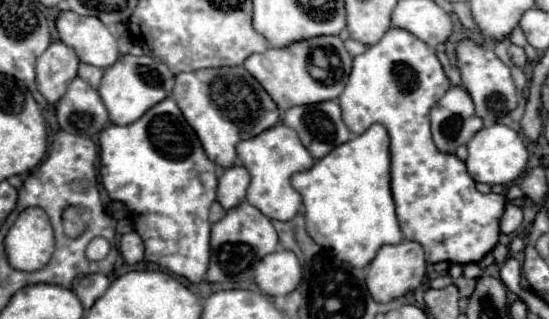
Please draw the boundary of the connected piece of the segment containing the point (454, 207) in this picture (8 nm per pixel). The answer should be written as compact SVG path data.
M389 28L377 44L369 46L363 54L353 58L353 70L343 94L339 96L339 104L343 110L343 122L353 134L363 134L375 122L381 122L389 130L391 190L405 238L419 242L425 250L425 260L431 264L441 260L469 264L479 262L497 244L499 220L505 210L505 196L477 192L473 178L469 178L469 172L465 170L465 162L461 162L457 156L441 154L435 148L429 130L429 110L441 98L441 94L445 94L445 90L449 90L449 80L443 74L435 50L407 30Z

